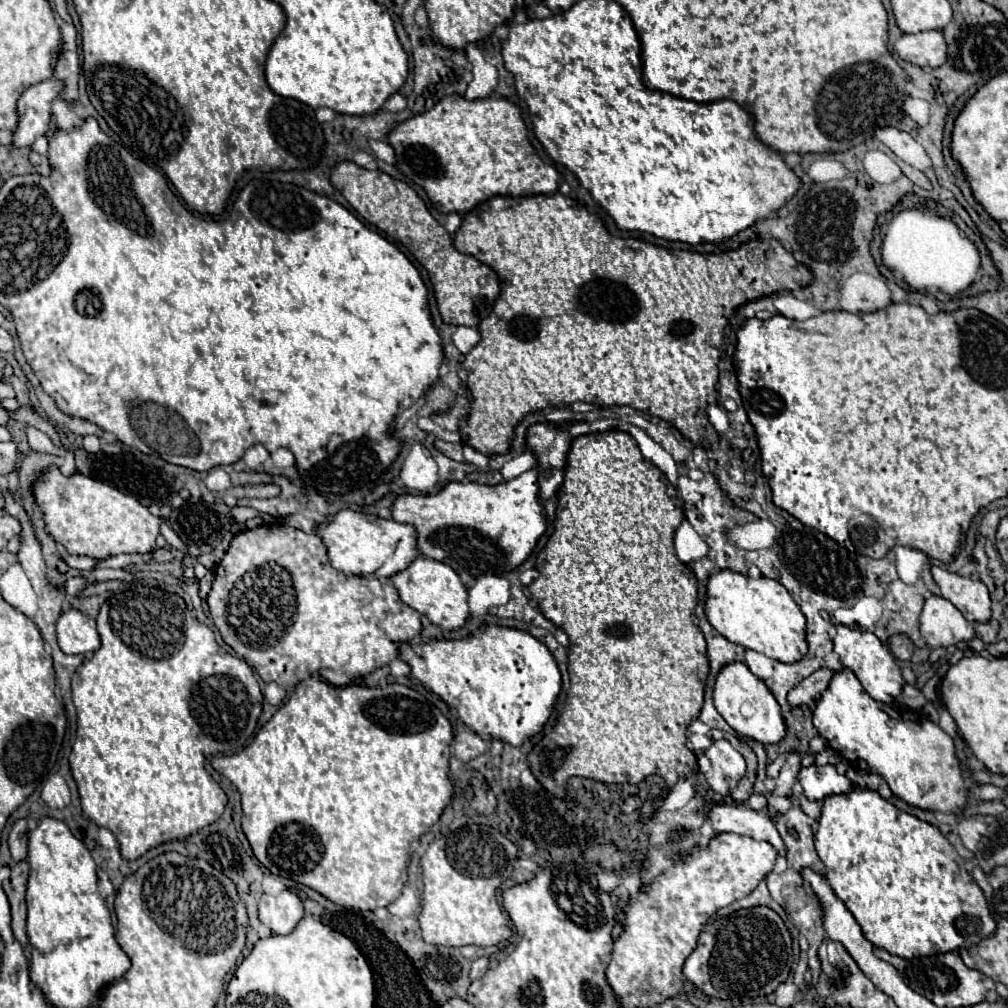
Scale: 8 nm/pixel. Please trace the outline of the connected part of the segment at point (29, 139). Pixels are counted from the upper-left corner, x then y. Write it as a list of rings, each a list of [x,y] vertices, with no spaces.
[[[53,77],[23,91],[17,103],[19,127],[13,133],[13,147],[29,147],[39,135],[45,135],[49,131],[51,105],[55,99],[59,99],[63,87],[65,83]]]

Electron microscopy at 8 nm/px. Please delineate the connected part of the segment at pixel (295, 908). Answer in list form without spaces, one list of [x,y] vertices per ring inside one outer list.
[[[283,891],[281,895],[263,895],[259,903],[259,919],[265,923],[273,933],[287,935],[291,933],[297,923],[303,919],[305,909],[303,901],[291,893]]]

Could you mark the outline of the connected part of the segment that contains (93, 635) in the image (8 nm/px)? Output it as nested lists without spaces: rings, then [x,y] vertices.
[[[77,609],[61,613],[57,621],[57,641],[67,655],[93,653],[101,645],[95,619]]]

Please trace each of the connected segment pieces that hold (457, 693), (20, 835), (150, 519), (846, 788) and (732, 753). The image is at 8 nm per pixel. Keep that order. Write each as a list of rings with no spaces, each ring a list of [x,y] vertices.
[[[485,627],[461,641],[431,641],[431,643],[403,643],[401,659],[411,665],[411,675],[423,685],[431,687],[449,707],[455,707],[459,719],[475,733],[501,739],[513,747],[521,747],[527,739],[537,735],[551,717],[561,691],[561,671],[549,649],[525,631],[509,627]]]
[[[19,819],[9,833],[9,849],[13,861],[23,861],[27,857],[27,819]]]
[[[49,467],[35,485],[35,499],[43,509],[47,533],[71,555],[99,559],[117,553],[149,553],[155,549],[161,517],[151,515],[135,497],[111,485],[81,473],[65,477],[57,467]]]
[[[835,765],[803,767],[799,773],[799,783],[809,801],[825,799],[827,795],[849,793],[853,789],[853,783],[845,775],[839,775]]]
[[[725,739],[713,741],[705,755],[711,761],[711,769],[707,771],[709,787],[719,795],[729,797],[731,789],[735,789],[739,781],[745,777],[747,765],[743,755],[735,751]]]

